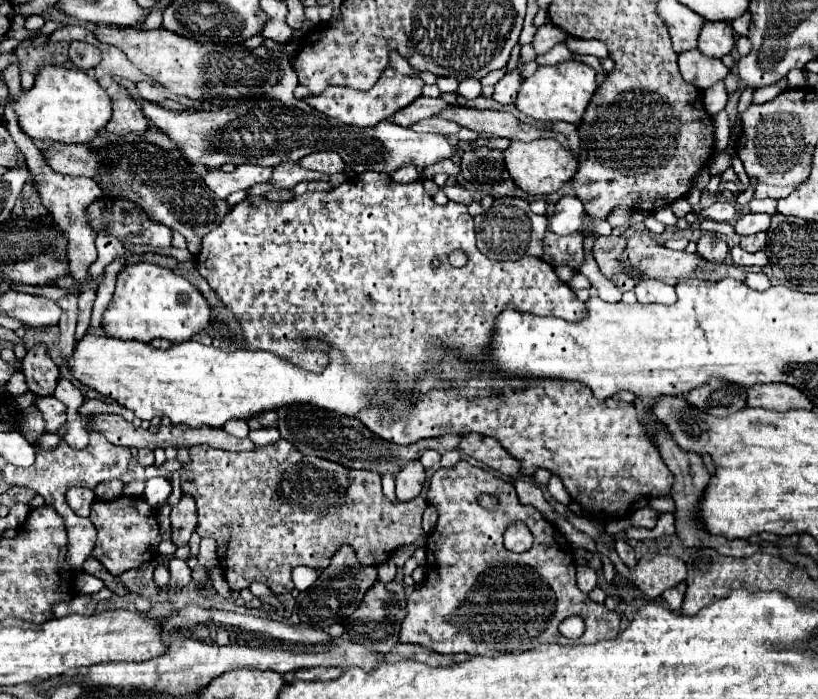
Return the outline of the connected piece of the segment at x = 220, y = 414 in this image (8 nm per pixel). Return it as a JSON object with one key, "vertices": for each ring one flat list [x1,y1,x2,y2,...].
{"vertices":[[87,333,77,341,73,355,67,361,71,375,111,397,121,407,127,407,139,419,151,421,153,417,169,417,173,425,185,423,189,427,223,427,229,419,249,419,263,411,273,411,293,403,309,403,341,415,355,417,361,407,367,407,375,397,375,387,387,385,373,377,359,377,349,365,343,363,341,351,321,341,305,341,307,347,323,349,331,363,323,373,309,373,293,367,269,351,221,351,213,345,185,341,169,349,155,349,141,341,123,341,109,335]]}

